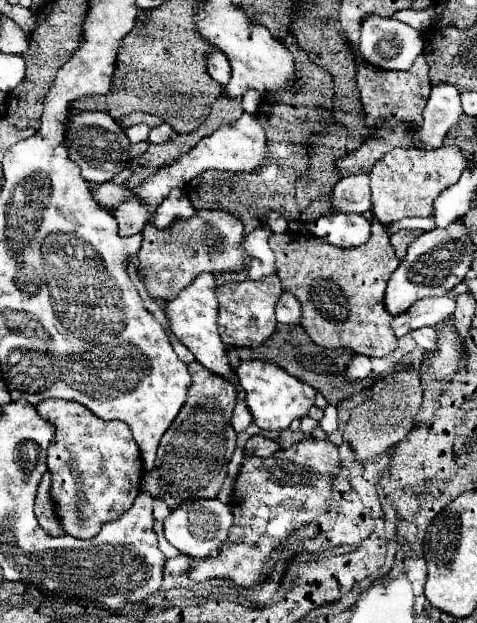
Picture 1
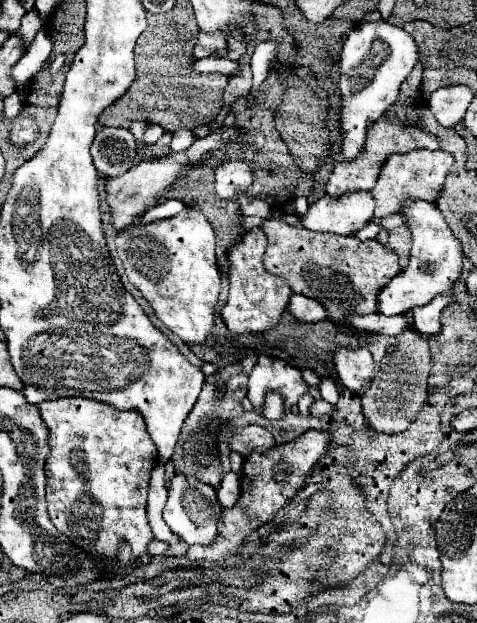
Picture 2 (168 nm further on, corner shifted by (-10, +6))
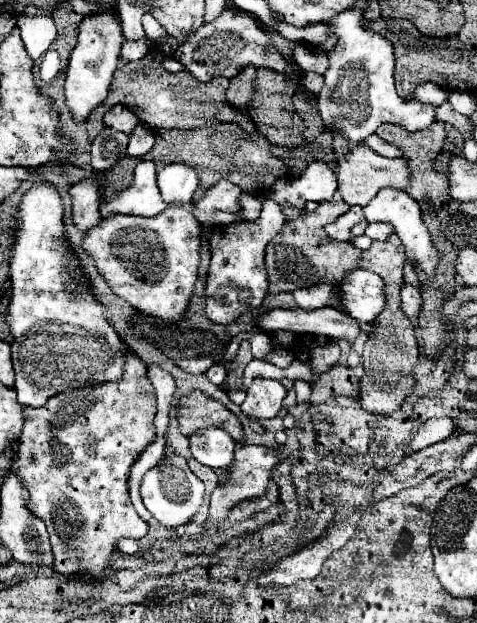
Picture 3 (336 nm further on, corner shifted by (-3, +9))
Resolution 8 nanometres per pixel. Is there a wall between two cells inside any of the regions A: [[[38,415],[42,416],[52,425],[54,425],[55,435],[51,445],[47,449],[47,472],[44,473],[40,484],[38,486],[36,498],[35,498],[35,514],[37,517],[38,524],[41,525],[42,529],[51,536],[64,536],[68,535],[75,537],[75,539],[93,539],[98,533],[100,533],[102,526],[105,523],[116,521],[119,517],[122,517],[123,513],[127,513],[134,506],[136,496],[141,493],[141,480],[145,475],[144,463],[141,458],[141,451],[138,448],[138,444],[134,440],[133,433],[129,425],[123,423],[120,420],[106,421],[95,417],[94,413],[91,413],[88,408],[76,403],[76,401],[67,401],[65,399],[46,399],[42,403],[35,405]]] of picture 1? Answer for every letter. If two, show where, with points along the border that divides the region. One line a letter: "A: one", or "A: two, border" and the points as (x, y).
A: two, border (47, 472), (50, 475), (49, 496), (52, 499), (60, 529), (64, 533)

